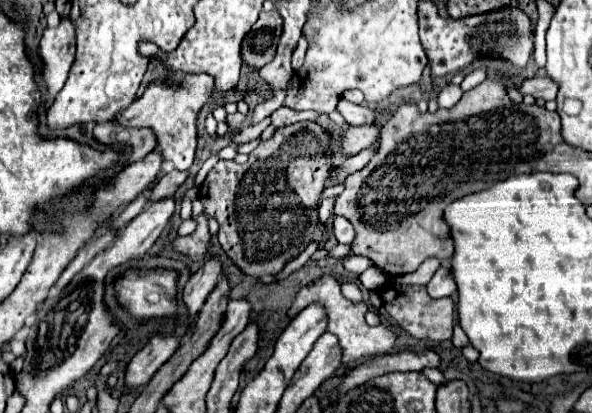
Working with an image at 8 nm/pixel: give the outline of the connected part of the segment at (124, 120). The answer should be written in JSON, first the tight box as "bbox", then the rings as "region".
{"bbox":[116,73,216,171],"region":[[[166,73],[166,77],[162,81],[152,81],[144,95],[138,97],[124,113],[120,113],[120,117],[116,117],[116,121],[124,127],[150,127],[154,129],[156,137],[158,137],[158,149],[162,151],[164,159],[172,161],[176,169],[184,171],[190,169],[190,165],[194,163],[194,153],[196,153],[196,121],[198,121],[198,113],[200,109],[210,103],[216,97],[216,81],[212,75],[208,73]]]}

